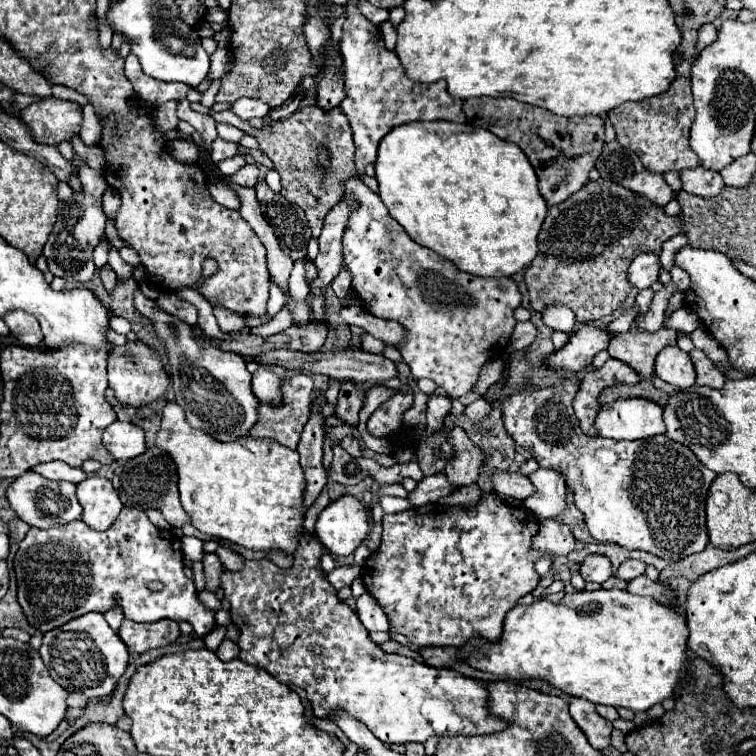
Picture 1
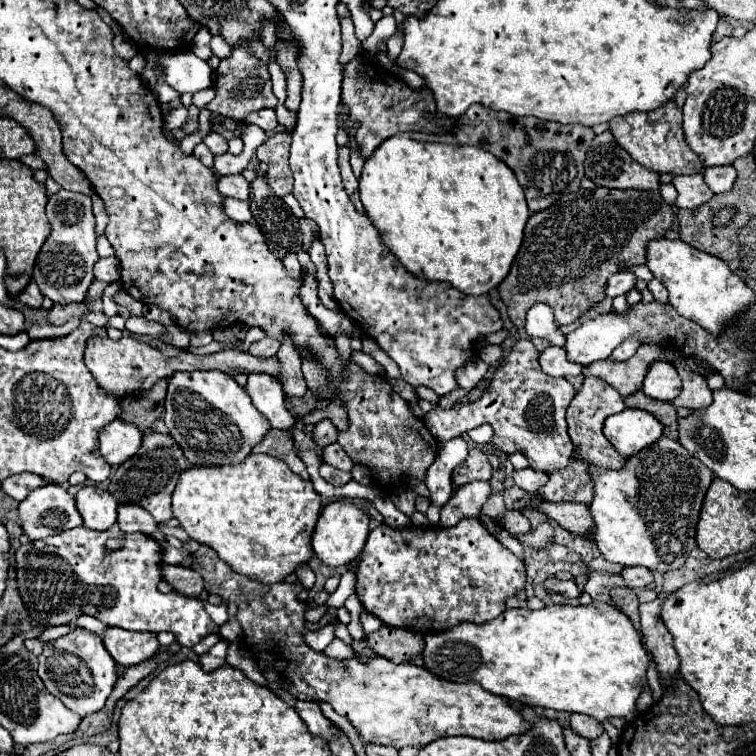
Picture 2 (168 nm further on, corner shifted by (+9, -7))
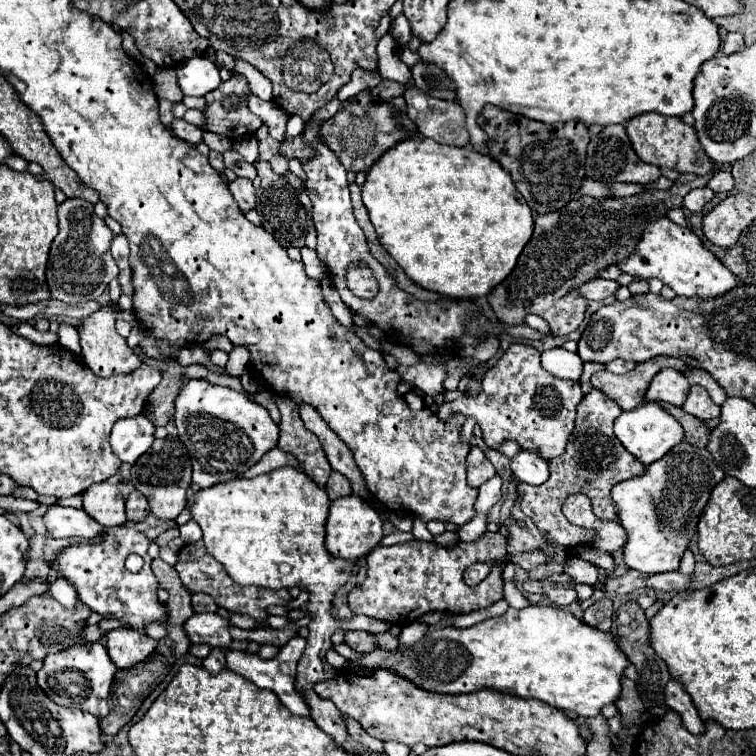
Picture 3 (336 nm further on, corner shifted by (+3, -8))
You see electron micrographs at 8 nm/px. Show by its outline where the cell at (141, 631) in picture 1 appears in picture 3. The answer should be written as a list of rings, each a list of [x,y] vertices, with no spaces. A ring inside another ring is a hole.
[[[114,629],[108,633],[106,649],[118,669],[130,669],[144,661],[154,649],[156,641],[138,629]]]

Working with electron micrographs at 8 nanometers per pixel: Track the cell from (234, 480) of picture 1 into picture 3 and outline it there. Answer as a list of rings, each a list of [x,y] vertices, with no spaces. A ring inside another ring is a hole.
[[[280,467],[274,469],[268,475],[258,475],[252,479],[232,479],[220,485],[214,485],[212,489],[202,489],[196,493],[196,499],[192,503],[192,519],[200,525],[204,537],[204,545],[206,551],[212,553],[212,557],[216,561],[220,561],[224,565],[224,569],[228,571],[228,575],[240,583],[240,585],[258,585],[258,587],[268,587],[268,589],[292,589],[292,587],[300,587],[304,591],[310,593],[308,597],[308,613],[312,617],[310,625],[308,625],[308,645],[304,649],[304,655],[298,661],[298,673],[296,673],[296,683],[294,689],[304,697],[308,709],[310,709],[310,719],[324,731],[328,733],[338,745],[342,745],[348,737],[346,725],[342,721],[340,711],[336,709],[336,705],[328,699],[322,699],[316,691],[314,685],[326,679],[336,677],[338,669],[334,669],[332,665],[326,663],[324,653],[330,649],[332,641],[330,635],[336,629],[346,629],[346,621],[344,619],[336,619],[332,615],[332,599],[334,593],[350,579],[352,575],[352,567],[356,565],[356,561],[344,561],[344,559],[336,559],[325,545],[325,525],[329,513],[331,501],[328,495],[324,493],[322,487],[318,487],[310,477],[306,477],[304,473],[300,473],[298,469],[292,467]]]

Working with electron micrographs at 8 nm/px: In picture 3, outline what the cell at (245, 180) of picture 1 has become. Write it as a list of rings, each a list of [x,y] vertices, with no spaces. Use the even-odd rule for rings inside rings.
[[[234,179],[232,183],[228,183],[238,207],[242,213],[254,209],[256,205],[256,197],[254,197],[254,187],[252,187],[252,181],[250,179]]]

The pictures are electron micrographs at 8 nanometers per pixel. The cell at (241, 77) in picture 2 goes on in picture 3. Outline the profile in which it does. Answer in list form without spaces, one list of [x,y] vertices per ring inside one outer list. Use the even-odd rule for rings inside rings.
[[[232,75],[216,91],[208,93],[204,97],[206,109],[202,111],[206,119],[204,129],[228,137],[230,141],[256,133],[262,127],[262,119],[244,105],[244,93],[248,93],[244,75]]]

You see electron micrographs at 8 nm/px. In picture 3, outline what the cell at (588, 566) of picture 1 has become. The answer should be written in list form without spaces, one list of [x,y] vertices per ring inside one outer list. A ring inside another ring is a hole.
[[[554,573],[544,583],[528,579],[522,585],[522,589],[526,593],[540,593],[540,595],[546,593],[550,597],[550,601],[556,603],[558,607],[566,607],[566,605],[576,601],[576,589],[574,587],[576,587],[576,581],[566,573]]]

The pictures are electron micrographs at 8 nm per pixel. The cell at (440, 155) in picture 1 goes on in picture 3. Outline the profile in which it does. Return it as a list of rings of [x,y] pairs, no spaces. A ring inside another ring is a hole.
[[[414,137],[408,141],[400,141],[400,145],[394,145],[388,153],[384,153],[384,157],[380,157],[376,161],[376,165],[366,175],[366,183],[362,185],[362,201],[368,209],[372,225],[376,227],[376,235],[378,235],[380,245],[392,255],[392,259],[404,269],[404,273],[420,287],[424,287],[428,291],[436,291],[440,295],[456,297],[456,299],[476,299],[476,297],[488,295],[498,283],[502,283],[504,277],[508,277],[508,273],[514,269],[518,255],[522,253],[524,245],[532,237],[532,227],[534,227],[532,209],[528,209],[528,205],[524,205],[524,199],[520,197],[520,193],[516,193],[512,179],[508,177],[508,173],[504,173],[504,169],[500,169],[498,161],[494,161],[492,157],[486,157],[482,153],[476,153],[470,147],[456,149],[456,147],[440,145],[440,143],[426,139],[426,137]]]

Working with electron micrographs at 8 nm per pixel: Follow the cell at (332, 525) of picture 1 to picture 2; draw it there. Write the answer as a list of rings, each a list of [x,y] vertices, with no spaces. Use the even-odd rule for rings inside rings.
[[[334,500],[328,506],[322,508],[320,518],[316,522],[316,530],[312,534],[312,548],[314,554],[326,564],[326,566],[342,566],[342,564],[350,564],[352,560],[358,558],[358,554],[362,552],[364,544],[366,544],[366,536],[370,532],[368,528],[370,518],[368,514],[358,508],[356,504],[348,502],[348,500]]]

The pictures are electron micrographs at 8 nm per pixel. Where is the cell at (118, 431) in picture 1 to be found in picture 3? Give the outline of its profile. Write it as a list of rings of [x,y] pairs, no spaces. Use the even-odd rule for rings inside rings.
[[[144,415],[120,419],[110,433],[112,451],[120,457],[120,461],[134,463],[154,443],[154,431],[154,423]]]

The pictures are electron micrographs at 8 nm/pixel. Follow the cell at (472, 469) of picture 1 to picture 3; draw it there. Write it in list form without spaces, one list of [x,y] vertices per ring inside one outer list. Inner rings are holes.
[[[472,447],[468,455],[468,485],[480,487],[484,481],[492,479],[494,475],[496,475],[494,465],[486,459],[486,455],[478,447]]]

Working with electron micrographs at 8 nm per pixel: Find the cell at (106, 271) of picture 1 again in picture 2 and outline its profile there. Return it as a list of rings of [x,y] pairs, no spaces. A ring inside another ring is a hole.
[[[54,304],[54,308],[48,314],[48,322],[50,324],[64,324],[70,318],[84,318],[88,314],[88,306],[58,306]]]

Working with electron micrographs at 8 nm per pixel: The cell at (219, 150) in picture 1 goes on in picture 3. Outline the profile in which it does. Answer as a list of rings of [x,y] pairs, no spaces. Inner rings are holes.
[[[204,133],[204,143],[210,147],[210,149],[214,149],[214,151],[218,151],[218,153],[224,153],[224,151],[228,151],[230,147],[232,147],[232,143],[226,139],[226,137],[220,137],[220,135],[216,135],[216,133]]]

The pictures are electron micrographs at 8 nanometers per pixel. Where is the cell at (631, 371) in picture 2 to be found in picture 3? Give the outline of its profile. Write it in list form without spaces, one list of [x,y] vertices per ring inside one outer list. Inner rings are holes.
[[[656,357],[648,359],[644,363],[638,363],[630,373],[624,375],[614,375],[610,371],[598,371],[592,375],[592,387],[602,391],[606,397],[616,401],[622,411],[630,411],[638,405],[644,403],[644,393],[652,381],[652,377],[660,371],[672,367],[680,373],[686,371],[684,361],[676,357]]]

